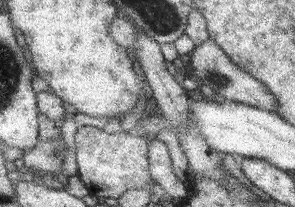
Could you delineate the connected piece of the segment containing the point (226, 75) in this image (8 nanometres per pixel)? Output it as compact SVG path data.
M211 38L206 40L204 44L196 46L188 55L190 56L189 64L192 69L192 76L198 79L200 84L206 84L214 92L224 96L225 100L246 103L246 105L260 107L267 111L278 109L278 99L276 99L276 95L270 92L266 84L236 65Z

